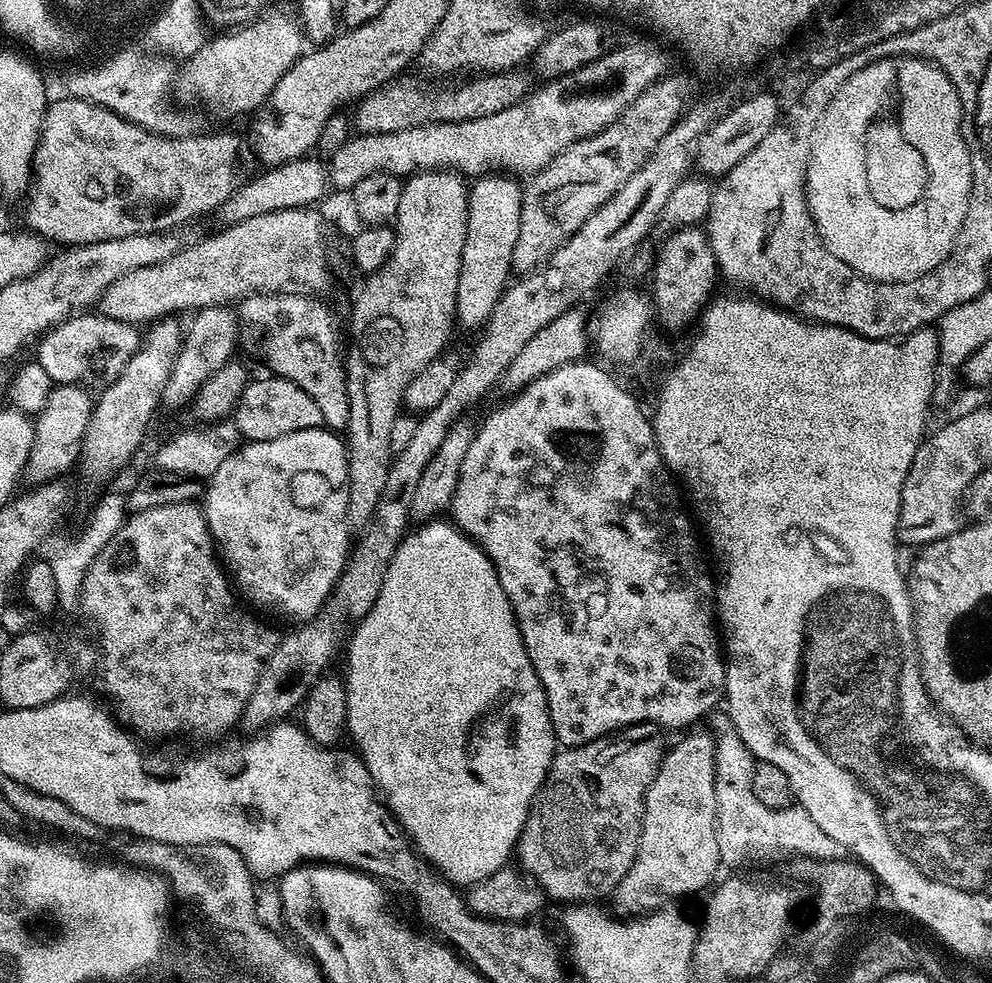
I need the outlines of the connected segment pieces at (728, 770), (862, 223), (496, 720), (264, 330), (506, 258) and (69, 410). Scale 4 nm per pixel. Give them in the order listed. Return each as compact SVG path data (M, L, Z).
M726 714L711 717L711 731L716 741L716 833L718 834L718 850L720 851L720 862L725 869L736 870L739 864L752 860L755 856L772 856L775 852L785 852L788 856L805 856L808 862L823 862L825 860L843 860L846 853L834 838L822 834L822 830L806 814L806 810L799 806L789 807L787 810L771 809L758 802L754 794L754 772L757 761L754 759L750 749L742 742L742 738L736 732L732 719Z
M904 58L904 68L900 68L900 92L904 92L904 128L908 128L908 136L920 144L920 152L928 156L928 168L932 168L932 188L928 188L928 195L924 196L924 204L916 204L912 212L900 212L900 216L888 216L884 208L876 208L876 204L868 200L868 192L864 192L864 172L860 172L860 157L869 159L869 149L864 139L868 136L868 127L877 123L876 108L880 108L884 92L892 88L892 76L896 76L896 68L892 68L886 59L874 62L846 78L842 90L830 98L826 110L822 110L822 118L818 118L818 126L814 126L804 179L808 213L816 223L816 232L826 250L830 250L834 258L846 262L846 266L850 266L858 275L880 284L917 280L919 276L933 272L952 253L952 245L966 218L972 189L973 153L968 152L968 144L960 133L960 119L966 116L966 109L958 98L958 90L952 85L951 78L935 64L923 58Z
M437 518L421 523L419 526L413 527L411 531L405 535L404 541L398 546L398 550L394 554L394 558L390 562L390 566L386 570L386 578L382 578L382 590L378 594L378 598L374 602L374 606L363 616L360 623L355 625L354 631L351 633L350 639L347 641L348 648L348 676L346 675L346 683L348 686L348 722L346 725L347 735L352 735L355 751L364 759L366 770L370 770L370 778L376 786L376 791L382 797L383 803L386 805L392 817L400 823L401 828L412 841L417 852L428 861L429 865L445 880L453 885L471 886L482 882L486 878L490 878L490 874L494 874L498 869L505 867L509 863L510 857L513 855L516 843L520 840L520 835L524 829L524 823L528 817L528 811L532 809L532 802L537 794L540 793L540 787L544 785L544 780L548 776L548 771L552 765L553 758L556 757L558 751L558 741L552 723L550 722L550 714L548 713L548 703L546 702L546 694L542 682L538 678L538 674L534 670L534 666L530 662L530 658L526 654L526 646L522 642L522 634L520 628L516 624L516 615L510 606L510 598L506 598L506 590L502 590L502 582L498 582L498 574L495 566L490 562L490 558L479 546L476 545L470 537L460 531L455 524L444 518Z
M310 294L245 297L238 308L240 340L243 347L245 344L253 348L268 363L269 373L296 383L314 398L329 429L344 430L350 418L350 398L346 390L340 328L319 300Z
M489 174L487 176L481 176L471 185L468 193L468 225L466 226L466 242L462 246L462 262L460 263L460 273L458 274L458 298L456 299L456 318L459 327L464 328L476 328L487 324L490 314L494 310L494 306L500 301L500 293L508 287L510 283L510 277L508 272L513 271L512 267L512 255L514 254L514 242L518 242L518 226L520 225L520 219L522 218L522 194L524 189L519 179L513 178L508 174Z
M74 384L55 385L47 399L46 406L37 415L35 419L35 440L34 446L31 447L30 458L27 460L25 468L25 479L30 480L30 484L37 486L39 484L48 483L51 480L63 477L71 467L77 465L80 456L81 446L84 443L85 432L89 426L89 418L92 416L94 407L93 397L89 396L89 392L85 387Z

